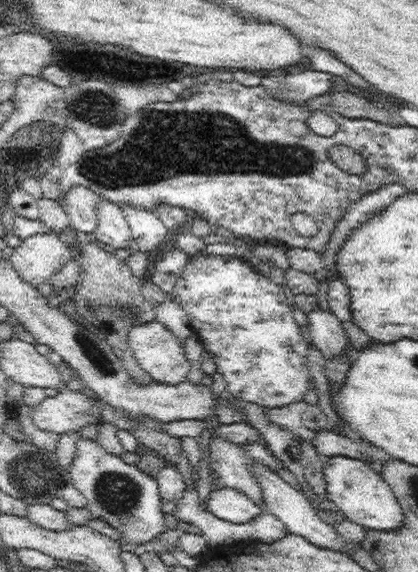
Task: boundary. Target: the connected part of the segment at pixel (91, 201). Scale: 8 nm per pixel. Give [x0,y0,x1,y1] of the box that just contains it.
[64,187,100,233]

